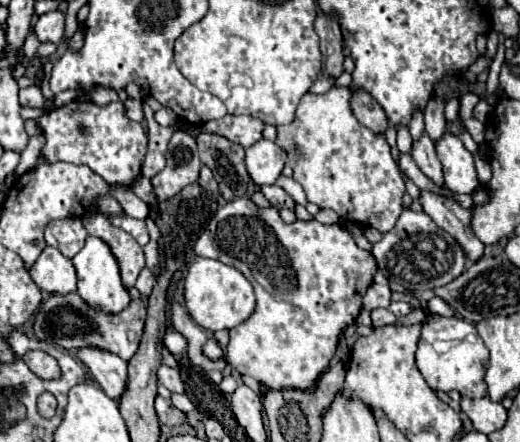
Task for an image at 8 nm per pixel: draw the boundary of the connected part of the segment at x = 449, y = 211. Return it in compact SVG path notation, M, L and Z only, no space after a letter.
M421 190L417 202L421 204L423 212L427 212L435 224L449 232L465 250L469 260L479 260L483 256L483 242L473 234L471 230L471 212L461 208L457 202L453 202L447 196L441 194L433 194L429 190Z

